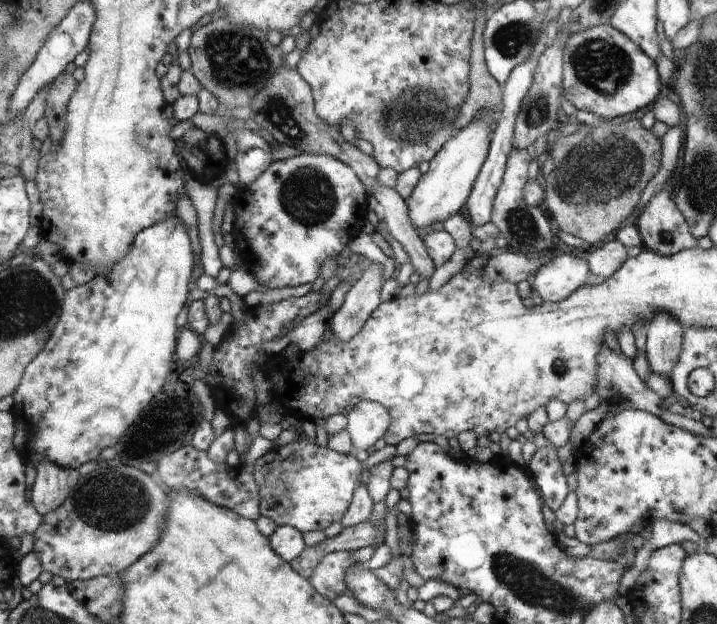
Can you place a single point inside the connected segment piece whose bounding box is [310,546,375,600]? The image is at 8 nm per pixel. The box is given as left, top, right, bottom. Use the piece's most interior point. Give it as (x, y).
(328, 578)

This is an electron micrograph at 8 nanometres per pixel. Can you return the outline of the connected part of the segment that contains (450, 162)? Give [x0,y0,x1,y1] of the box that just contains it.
[406,109,496,231]

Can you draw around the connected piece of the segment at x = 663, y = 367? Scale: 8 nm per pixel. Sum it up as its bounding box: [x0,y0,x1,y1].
[645,314,683,378]

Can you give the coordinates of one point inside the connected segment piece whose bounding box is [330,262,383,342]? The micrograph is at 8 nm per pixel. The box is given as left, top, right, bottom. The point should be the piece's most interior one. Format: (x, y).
(363, 298)

